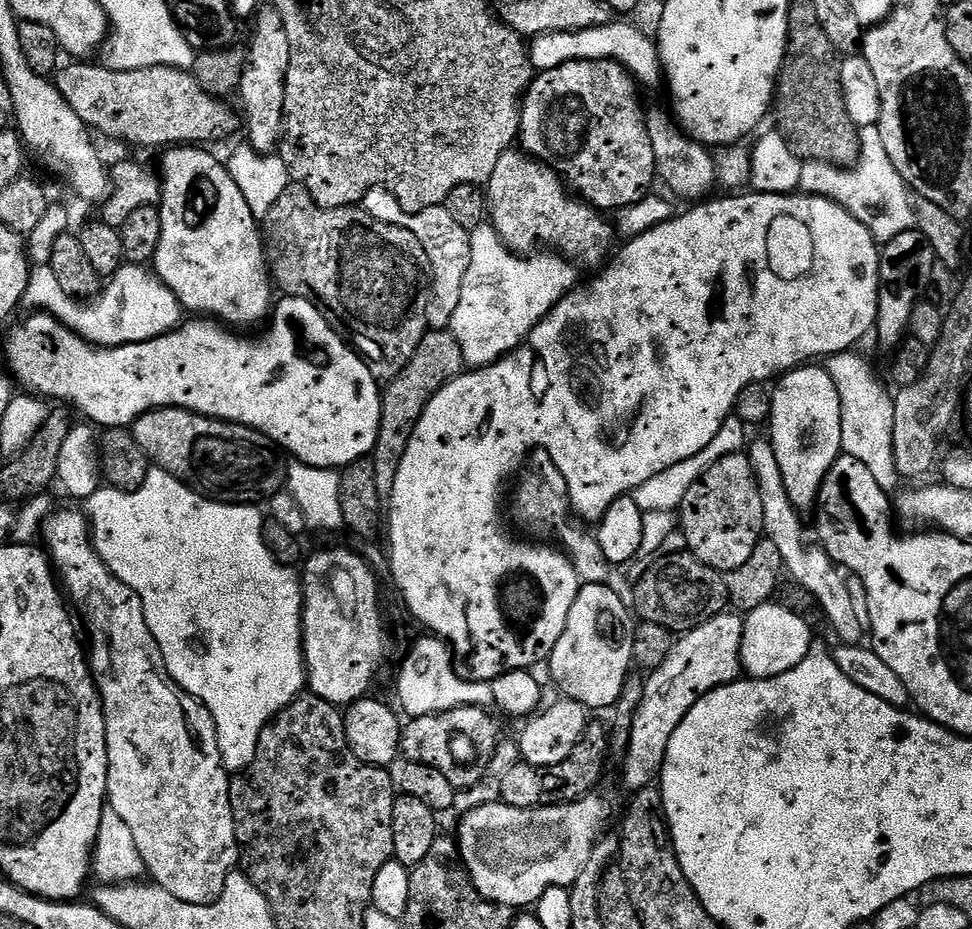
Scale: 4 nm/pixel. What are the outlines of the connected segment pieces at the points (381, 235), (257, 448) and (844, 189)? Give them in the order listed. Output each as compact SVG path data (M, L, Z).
M290 186L282 194L282 198L278 198L278 202L274 202L270 214L263 217L262 235L264 237L264 251L268 258L270 275L275 287L277 289L281 288L284 291L283 295L285 297L297 296L303 300L309 300L311 304L315 304L323 309L337 325L345 324L348 327L349 333L347 332L347 335L350 337L351 343L356 351L368 361L372 369L372 375L376 377L377 381L387 382L398 374L402 374L404 367L414 358L422 338L430 331L428 306L434 300L430 258L426 254L422 242L418 242L418 238L414 238L414 234L410 234L410 230L399 228L393 224L378 222L360 206L353 206L351 208L323 208L314 202L314 198L310 198L310 194L305 188Z
M155 408L153 412L139 416L130 430L155 467L169 472L192 491L220 504L260 506L285 491L288 483L289 461L285 453L272 443L269 436L247 428L245 424L230 424L227 420L215 420L212 416L199 416L197 412L185 408Z
M883 154L877 156L861 155L855 164L840 168L836 164L827 164L817 160L809 160L804 165L802 182L799 191L813 192L816 198L842 206L877 242L887 242L898 238L898 234L913 231L917 227L914 196L908 183L898 170L894 170L894 162Z

